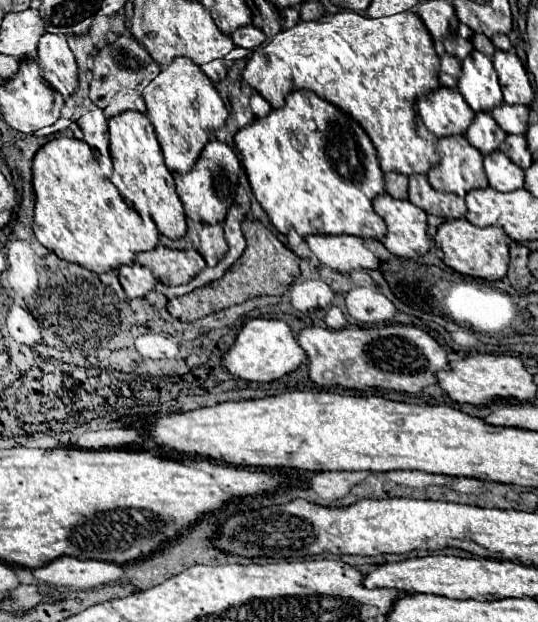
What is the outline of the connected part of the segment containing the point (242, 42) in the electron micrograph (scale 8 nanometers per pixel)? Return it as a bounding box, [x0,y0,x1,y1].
[231,25,265,49]

